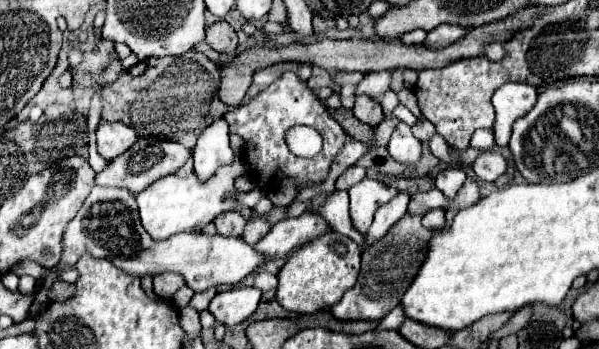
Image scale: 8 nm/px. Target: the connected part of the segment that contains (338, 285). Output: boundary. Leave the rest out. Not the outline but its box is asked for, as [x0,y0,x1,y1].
[278,232,360,314]

